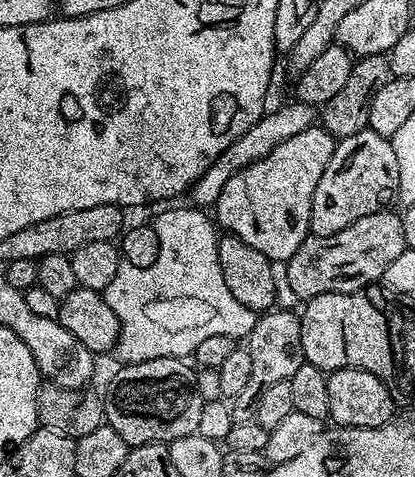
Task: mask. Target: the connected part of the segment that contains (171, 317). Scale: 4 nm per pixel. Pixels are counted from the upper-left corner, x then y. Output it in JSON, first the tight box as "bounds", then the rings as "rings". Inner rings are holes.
{"bounds":[103,206,258,365],"rings":[[[197,206],[189,208],[169,208],[161,212],[155,219],[155,227],[159,234],[159,258],[151,266],[140,268],[122,263],[120,270],[103,293],[107,306],[115,310],[115,318],[119,325],[115,353],[122,365],[138,364],[155,358],[192,357],[193,352],[207,338],[215,334],[223,334],[234,338],[248,337],[255,326],[258,313],[244,308],[227,290],[227,282],[223,282],[223,270],[219,262],[217,246],[219,238],[211,232],[215,228],[214,221],[204,216]]]}

